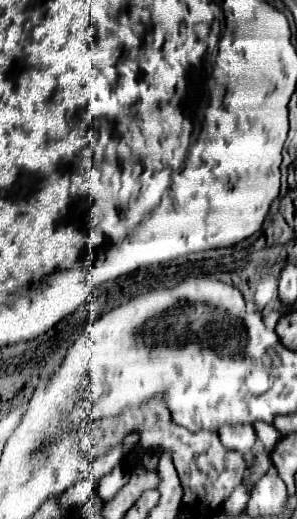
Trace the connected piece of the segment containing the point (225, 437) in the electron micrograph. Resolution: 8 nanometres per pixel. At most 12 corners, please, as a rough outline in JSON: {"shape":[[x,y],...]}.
{"shape":[[223,424],[227,448],[249,454],[257,442],[251,424]]}

